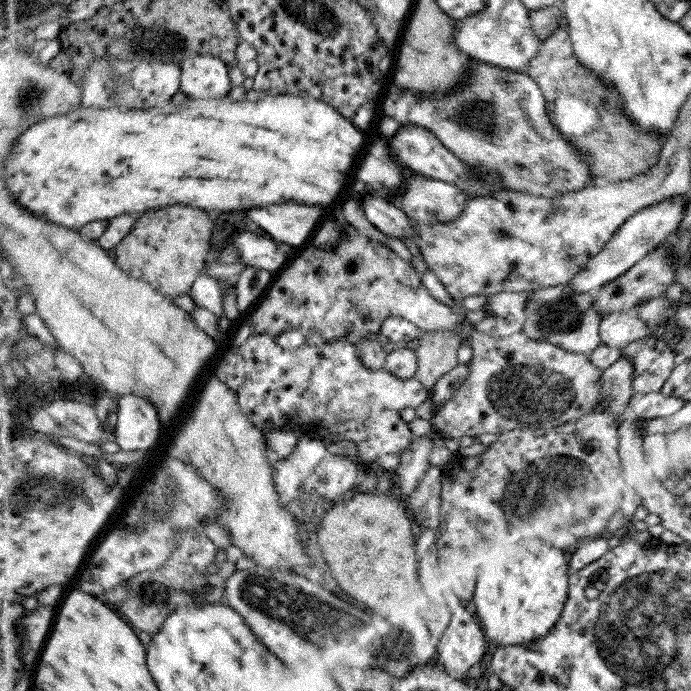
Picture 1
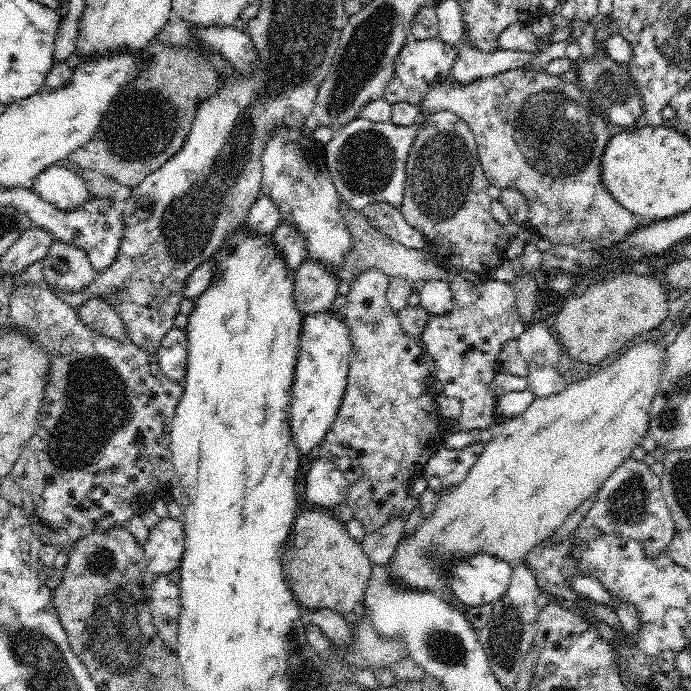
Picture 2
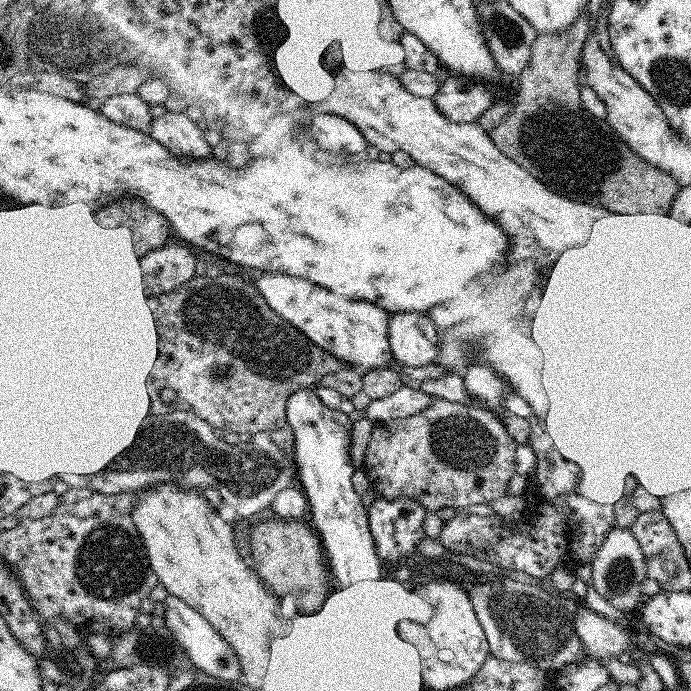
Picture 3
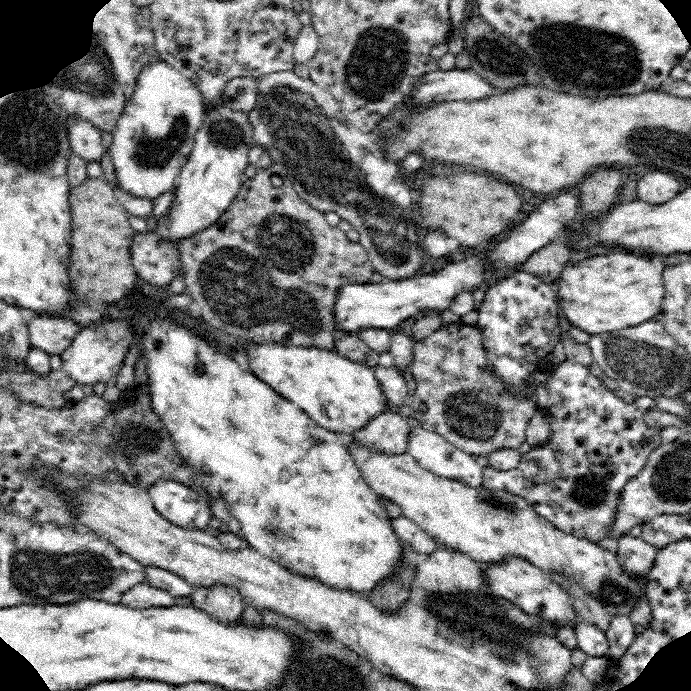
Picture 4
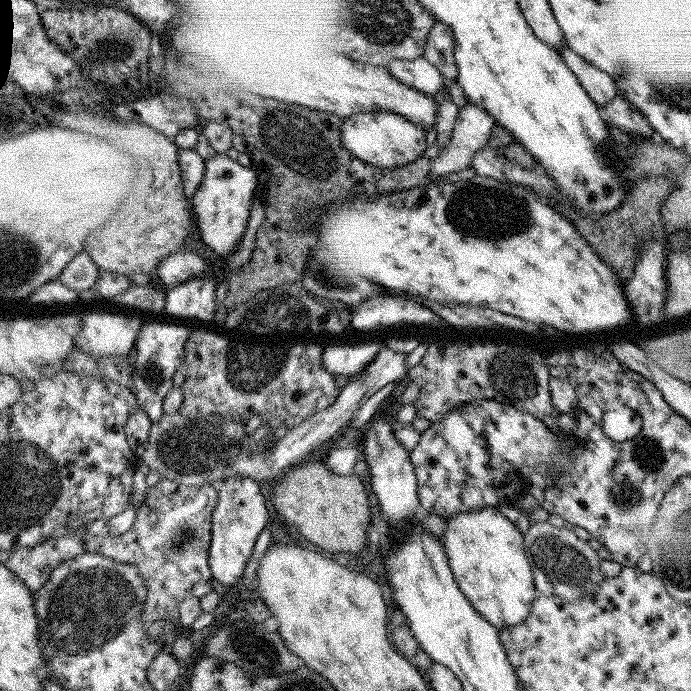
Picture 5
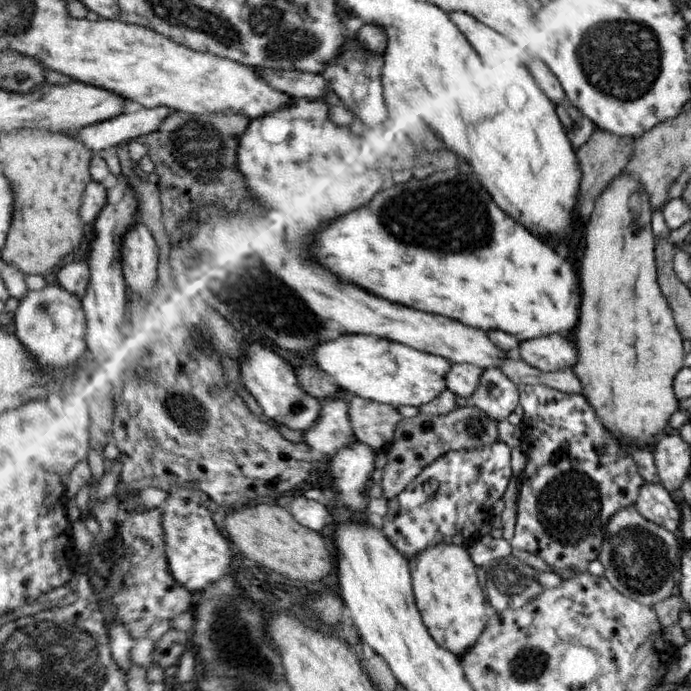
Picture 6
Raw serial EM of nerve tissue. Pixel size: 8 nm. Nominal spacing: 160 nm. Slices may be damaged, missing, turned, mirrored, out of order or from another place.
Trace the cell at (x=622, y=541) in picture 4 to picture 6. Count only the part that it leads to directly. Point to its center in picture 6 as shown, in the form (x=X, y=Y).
(x=671, y=456)

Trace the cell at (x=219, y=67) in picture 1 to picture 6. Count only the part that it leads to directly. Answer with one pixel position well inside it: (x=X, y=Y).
(x=140, y=252)

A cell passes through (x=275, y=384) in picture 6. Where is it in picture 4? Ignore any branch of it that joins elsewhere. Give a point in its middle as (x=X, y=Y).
(x=387, y=307)

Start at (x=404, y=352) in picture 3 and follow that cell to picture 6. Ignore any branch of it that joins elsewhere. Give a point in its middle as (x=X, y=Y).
(x=463, y=381)

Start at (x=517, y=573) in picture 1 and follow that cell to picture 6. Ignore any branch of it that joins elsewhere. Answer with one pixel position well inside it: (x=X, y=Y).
(x=446, y=583)

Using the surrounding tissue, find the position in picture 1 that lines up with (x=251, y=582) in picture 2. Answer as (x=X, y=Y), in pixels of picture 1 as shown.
(x=158, y=169)

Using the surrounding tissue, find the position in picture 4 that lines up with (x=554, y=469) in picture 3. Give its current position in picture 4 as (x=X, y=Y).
(x=550, y=474)

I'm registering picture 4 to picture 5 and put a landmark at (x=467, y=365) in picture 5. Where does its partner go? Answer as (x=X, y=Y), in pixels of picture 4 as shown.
(x=444, y=388)

